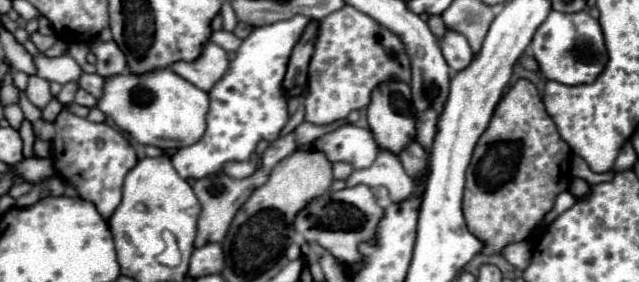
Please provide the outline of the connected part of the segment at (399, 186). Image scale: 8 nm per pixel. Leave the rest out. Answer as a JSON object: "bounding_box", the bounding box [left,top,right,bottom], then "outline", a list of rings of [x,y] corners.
{"bounding_box":[346,151,418,203],"outline":[[[380,151],[378,159],[370,167],[352,171],[352,175],[346,179],[346,185],[348,187],[358,185],[358,183],[366,185],[368,179],[376,181],[370,187],[384,185],[390,193],[392,203],[402,203],[406,199],[412,199],[416,197],[416,191],[418,191],[418,185],[414,183],[414,179],[406,175],[400,159],[388,151]]]}

